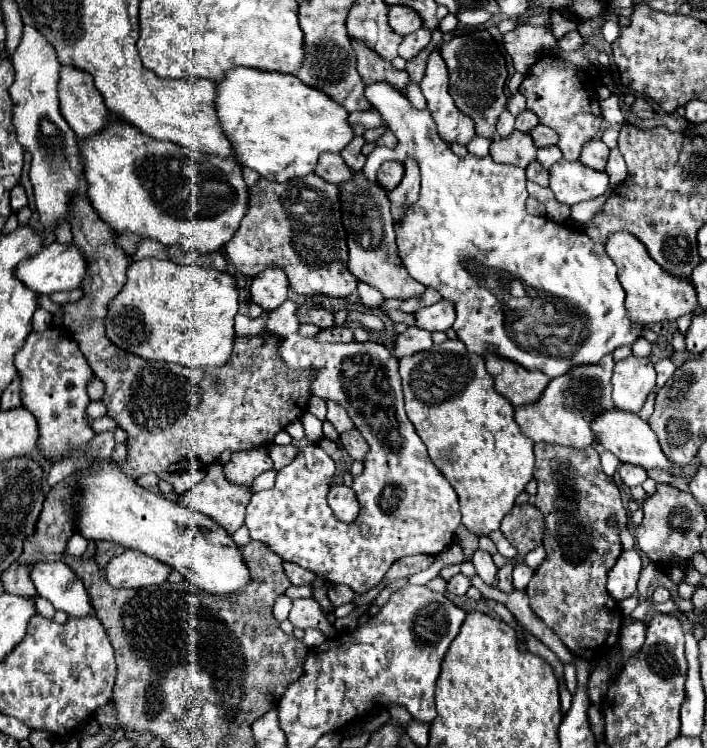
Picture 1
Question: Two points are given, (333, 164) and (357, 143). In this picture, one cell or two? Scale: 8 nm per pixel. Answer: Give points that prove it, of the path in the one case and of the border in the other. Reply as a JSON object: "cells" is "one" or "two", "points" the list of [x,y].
{"cells":"two","points":[[340,154],[343,158],[343,161],[345,161],[345,163],[354,172]]}

